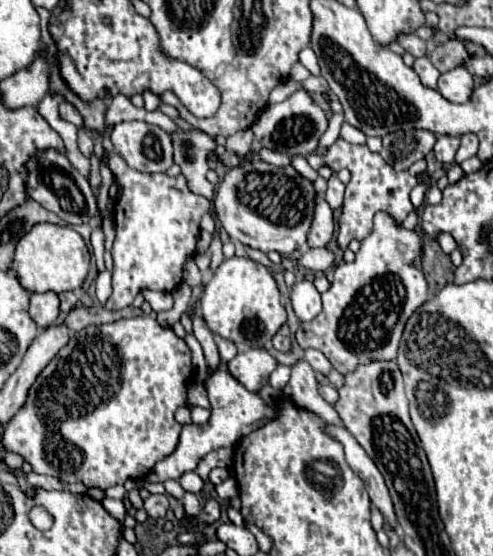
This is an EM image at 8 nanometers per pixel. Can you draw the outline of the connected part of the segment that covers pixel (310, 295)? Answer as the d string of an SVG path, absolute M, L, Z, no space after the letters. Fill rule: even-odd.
M307 279L295 283L295 287L291 289L291 303L295 315L301 321L311 321L321 313L321 295Z

